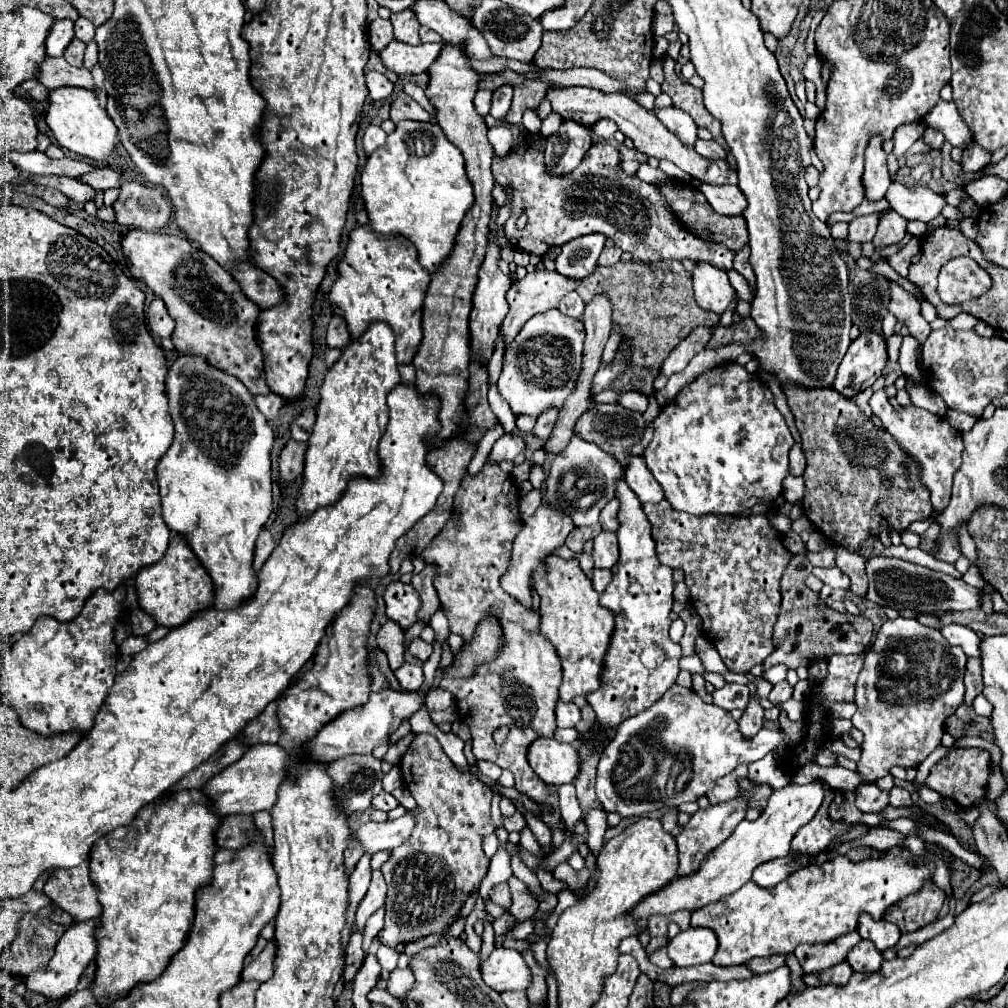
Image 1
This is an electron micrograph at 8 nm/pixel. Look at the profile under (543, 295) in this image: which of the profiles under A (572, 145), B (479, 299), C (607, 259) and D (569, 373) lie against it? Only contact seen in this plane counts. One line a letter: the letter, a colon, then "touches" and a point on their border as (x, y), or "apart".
A: apart
B: touches (508, 307)
C: apart
D: touches (528, 320)

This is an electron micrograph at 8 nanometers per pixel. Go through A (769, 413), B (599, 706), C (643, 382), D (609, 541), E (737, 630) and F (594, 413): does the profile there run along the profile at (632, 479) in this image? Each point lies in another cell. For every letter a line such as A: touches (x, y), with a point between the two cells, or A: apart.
A: touches (654, 477)
B: touches (631, 488)
C: apart
D: apart
E: touches (653, 503)
F: touches (627, 462)

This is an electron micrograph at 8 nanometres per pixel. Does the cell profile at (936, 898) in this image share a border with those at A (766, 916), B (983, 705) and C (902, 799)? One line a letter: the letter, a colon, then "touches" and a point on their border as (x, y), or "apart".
A: touches (905, 897)
B: apart
C: apart

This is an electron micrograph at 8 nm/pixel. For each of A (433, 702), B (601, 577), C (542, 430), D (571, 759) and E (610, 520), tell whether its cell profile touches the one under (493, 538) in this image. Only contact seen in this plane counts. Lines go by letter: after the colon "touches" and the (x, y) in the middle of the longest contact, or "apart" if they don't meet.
A: touches (450, 693)
B: apart
C: apart
D: touches (529, 761)
E: apart

